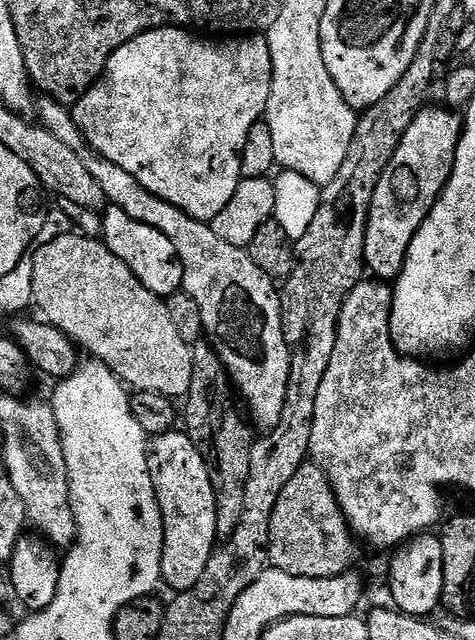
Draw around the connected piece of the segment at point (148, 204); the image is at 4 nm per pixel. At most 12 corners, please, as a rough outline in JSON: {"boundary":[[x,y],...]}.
{"boundary":[[67,107],[41,125],[109,205],[176,244],[182,290],[249,421],[275,427],[290,349],[275,279],[243,247],[90,149]]}

